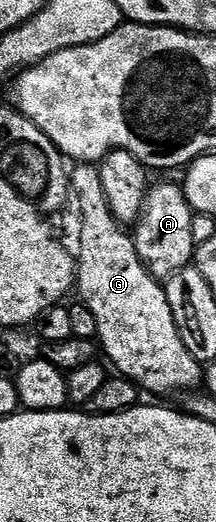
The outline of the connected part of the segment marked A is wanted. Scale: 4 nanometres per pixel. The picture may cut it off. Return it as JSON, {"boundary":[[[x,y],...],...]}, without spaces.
{"boundary":[[[158,184],[147,191],[146,205],[142,207],[132,235],[140,262],[160,282],[169,280],[195,263],[196,245],[192,238],[192,218],[195,215],[185,191],[179,185],[177,188],[174,184]]]}

